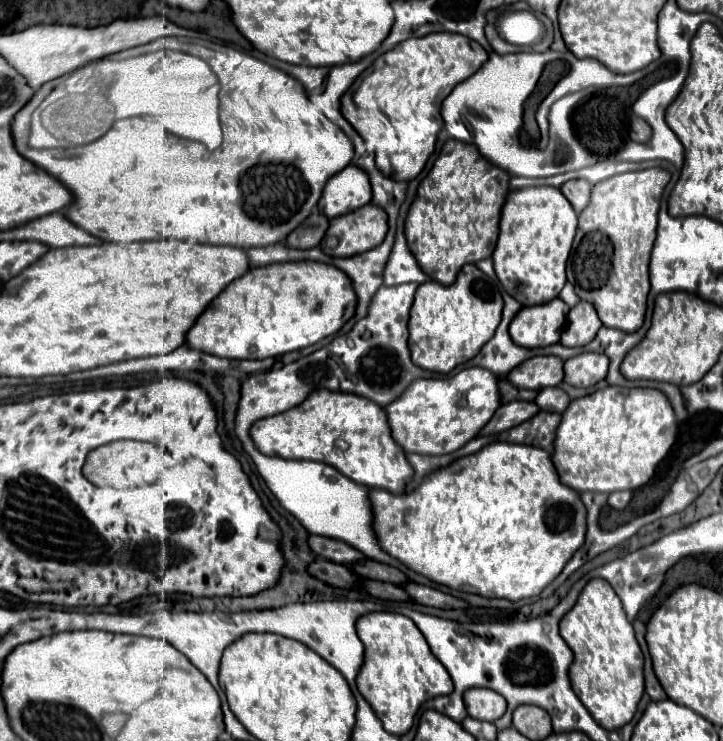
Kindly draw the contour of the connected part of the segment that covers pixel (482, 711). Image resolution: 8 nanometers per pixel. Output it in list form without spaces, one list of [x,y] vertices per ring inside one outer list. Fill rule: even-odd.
[[[469,688],[463,694],[463,700],[471,718],[487,722],[495,722],[497,718],[501,718],[507,708],[503,696],[495,694],[489,688]]]

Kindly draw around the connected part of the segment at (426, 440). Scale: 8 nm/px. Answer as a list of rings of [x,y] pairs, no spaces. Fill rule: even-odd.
[[[465,368],[455,376],[449,378],[419,378],[405,388],[403,394],[399,394],[393,404],[385,406],[385,414],[389,420],[391,436],[393,440],[405,450],[405,452],[417,452],[417,454],[449,454],[461,448],[465,442],[477,436],[477,432],[489,422],[493,412],[499,408],[499,390],[497,390],[497,376],[487,372],[485,368]]]

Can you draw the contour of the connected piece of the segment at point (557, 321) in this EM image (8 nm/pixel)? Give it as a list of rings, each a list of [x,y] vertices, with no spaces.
[[[555,298],[539,306],[523,306],[509,324],[515,344],[525,348],[543,348],[559,342],[569,306]]]

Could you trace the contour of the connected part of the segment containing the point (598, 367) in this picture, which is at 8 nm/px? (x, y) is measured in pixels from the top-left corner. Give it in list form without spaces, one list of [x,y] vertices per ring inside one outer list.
[[[597,352],[577,354],[565,360],[563,382],[577,386],[577,388],[593,386],[607,376],[607,366],[609,366],[609,358],[605,354],[597,354]]]

